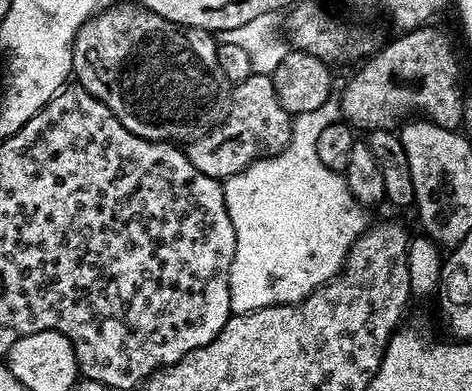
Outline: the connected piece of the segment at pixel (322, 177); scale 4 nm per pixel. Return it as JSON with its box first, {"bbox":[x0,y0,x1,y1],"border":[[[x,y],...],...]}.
{"bbox":[223,98,370,312],"border":[[[339,98],[327,99],[318,109],[314,109],[310,113],[302,113],[293,118],[292,132],[288,138],[286,149],[282,149],[282,153],[272,155],[269,159],[257,159],[246,169],[242,169],[231,175],[229,179],[223,180],[226,209],[230,213],[230,221],[234,225],[234,237],[236,238],[236,252],[234,253],[234,261],[230,265],[230,305],[233,312],[257,311],[263,307],[273,307],[273,305],[282,305],[283,303],[300,303],[307,295],[318,290],[321,285],[335,279],[336,274],[344,267],[346,257],[356,239],[363,231],[368,230],[370,226],[369,212],[350,193],[343,174],[339,171],[326,169],[326,165],[322,165],[322,160],[318,158],[319,134],[322,133],[322,129],[326,129],[326,125],[341,122],[341,119]]]}

